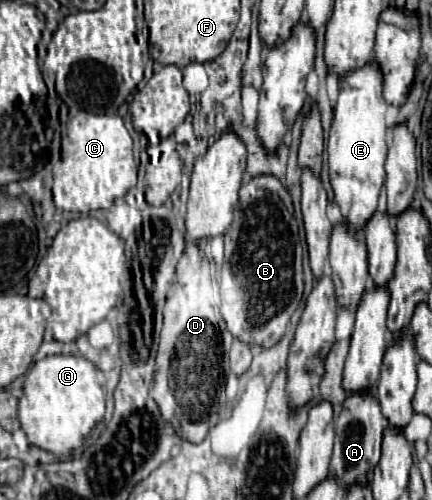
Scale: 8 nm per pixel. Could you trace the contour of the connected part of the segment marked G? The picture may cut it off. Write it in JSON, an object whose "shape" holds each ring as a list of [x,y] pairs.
{"shape":[[[48,355],[32,365],[24,381],[18,419],[28,441],[56,455],[80,447],[98,419],[104,417],[104,387],[98,383],[98,369],[92,361],[78,355]]]}

